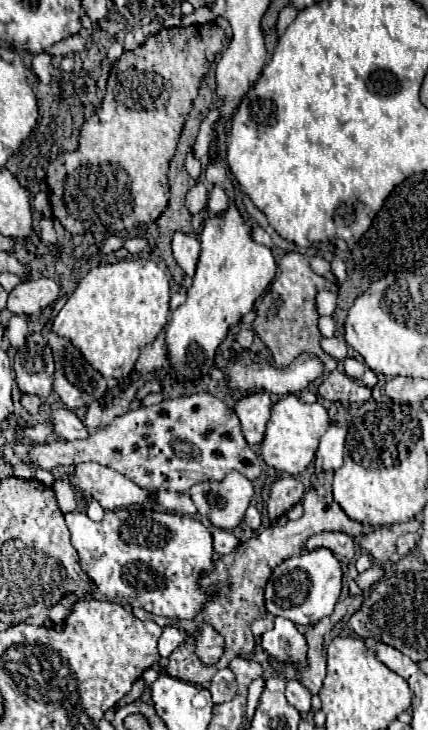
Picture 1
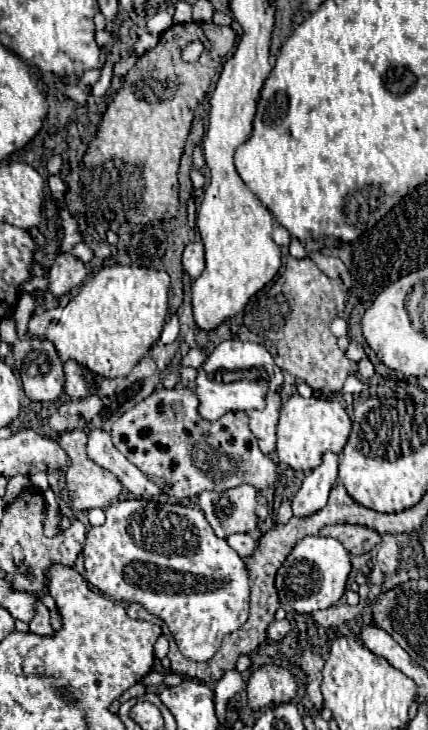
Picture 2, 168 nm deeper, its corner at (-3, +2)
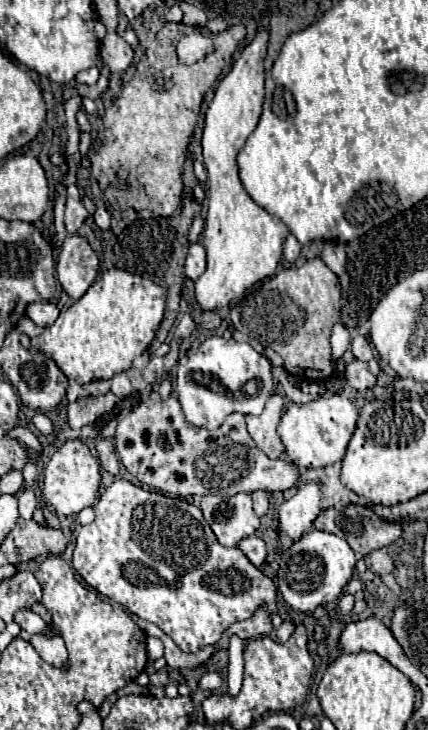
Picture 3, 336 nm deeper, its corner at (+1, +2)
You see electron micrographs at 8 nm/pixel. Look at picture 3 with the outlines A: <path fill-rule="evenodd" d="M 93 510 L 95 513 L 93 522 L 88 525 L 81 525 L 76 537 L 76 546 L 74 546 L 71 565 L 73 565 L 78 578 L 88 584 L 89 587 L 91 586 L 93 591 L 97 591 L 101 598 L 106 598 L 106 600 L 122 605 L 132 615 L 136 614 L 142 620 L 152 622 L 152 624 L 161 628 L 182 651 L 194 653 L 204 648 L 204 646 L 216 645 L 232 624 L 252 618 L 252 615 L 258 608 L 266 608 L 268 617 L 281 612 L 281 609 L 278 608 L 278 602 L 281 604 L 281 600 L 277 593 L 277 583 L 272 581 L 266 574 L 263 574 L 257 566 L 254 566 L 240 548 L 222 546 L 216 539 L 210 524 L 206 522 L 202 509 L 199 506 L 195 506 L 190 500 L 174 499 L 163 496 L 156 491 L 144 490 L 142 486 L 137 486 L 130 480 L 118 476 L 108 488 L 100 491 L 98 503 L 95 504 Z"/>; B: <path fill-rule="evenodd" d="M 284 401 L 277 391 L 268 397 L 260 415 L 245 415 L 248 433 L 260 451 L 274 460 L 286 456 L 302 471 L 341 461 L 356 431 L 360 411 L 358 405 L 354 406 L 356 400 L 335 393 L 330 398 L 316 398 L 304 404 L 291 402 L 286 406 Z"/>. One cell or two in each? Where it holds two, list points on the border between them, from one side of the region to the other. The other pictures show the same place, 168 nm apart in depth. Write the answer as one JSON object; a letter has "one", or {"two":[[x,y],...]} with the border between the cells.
{"A":"one","B":{"two":[[286,406],[282,411],[276,429],[284,446],[285,455]]}}

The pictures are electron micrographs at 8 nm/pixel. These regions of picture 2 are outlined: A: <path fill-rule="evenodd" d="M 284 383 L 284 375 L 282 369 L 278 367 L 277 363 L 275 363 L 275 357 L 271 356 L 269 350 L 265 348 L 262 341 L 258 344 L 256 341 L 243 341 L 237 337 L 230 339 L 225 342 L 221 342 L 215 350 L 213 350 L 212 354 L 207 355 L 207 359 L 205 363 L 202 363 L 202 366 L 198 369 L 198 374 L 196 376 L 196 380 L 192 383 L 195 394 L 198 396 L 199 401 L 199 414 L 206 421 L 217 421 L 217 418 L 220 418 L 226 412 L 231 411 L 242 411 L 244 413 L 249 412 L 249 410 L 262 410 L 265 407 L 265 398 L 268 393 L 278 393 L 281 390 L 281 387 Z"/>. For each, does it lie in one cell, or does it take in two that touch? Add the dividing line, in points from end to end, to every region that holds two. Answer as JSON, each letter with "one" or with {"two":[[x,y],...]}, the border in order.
{"A":"one"}

